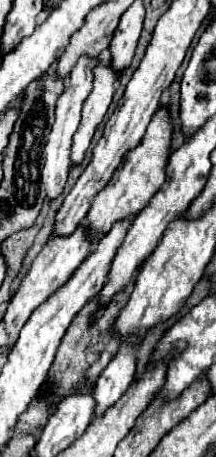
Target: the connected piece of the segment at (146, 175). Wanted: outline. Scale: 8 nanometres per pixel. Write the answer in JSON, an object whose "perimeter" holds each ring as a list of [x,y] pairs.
{"perimeter":[[[160,106],[156,110],[154,118],[150,120],[150,126],[144,134],[142,142],[134,150],[126,152],[126,156],[124,156],[122,164],[118,166],[118,170],[114,172],[110,184],[104,186],[94,198],[94,204],[86,216],[90,236],[94,240],[100,240],[100,236],[106,234],[110,230],[110,224],[114,224],[116,220],[134,218],[138,214],[138,210],[142,210],[142,206],[146,206],[146,202],[150,202],[150,198],[160,190],[160,186],[164,182],[164,174],[166,174],[168,156],[170,156],[170,144],[172,144],[172,120],[168,114],[168,106]]]}

